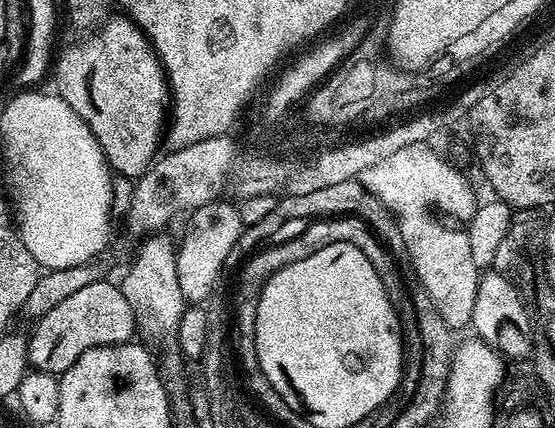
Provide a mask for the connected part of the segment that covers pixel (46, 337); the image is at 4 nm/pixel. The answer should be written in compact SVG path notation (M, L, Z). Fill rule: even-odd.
M108 279L95 283L87 283L79 291L67 295L63 303L51 307L47 315L36 318L33 334L28 334L29 369L39 373L60 375L66 373L83 355L83 351L91 351L104 345L124 345L132 342L133 329L138 328L137 316L133 313L131 303L127 303L127 295L123 295L120 284L113 285Z

